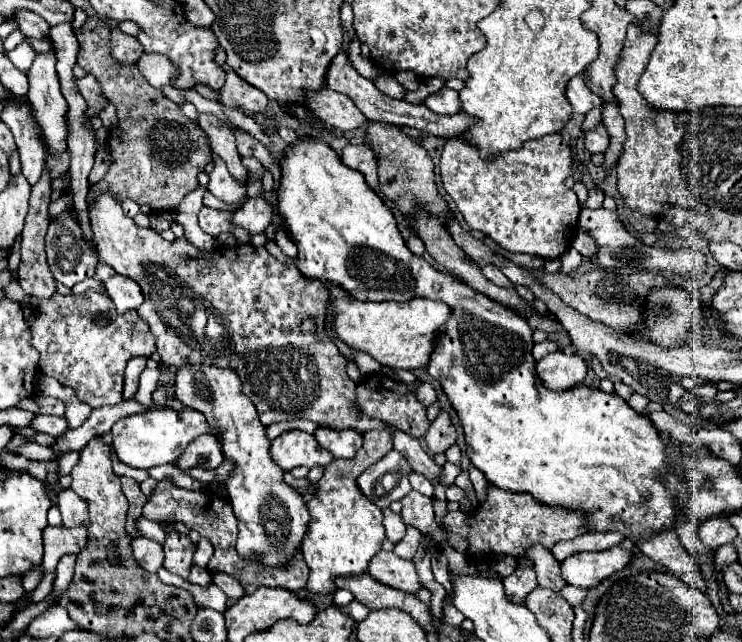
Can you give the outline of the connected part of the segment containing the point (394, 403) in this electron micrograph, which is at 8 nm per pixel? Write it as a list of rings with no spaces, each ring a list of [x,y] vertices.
[[[384,378],[384,386],[366,386],[364,382],[358,384],[356,388],[356,394],[358,394],[358,406],[372,418],[378,418],[394,428],[400,428],[416,438],[422,438],[430,426],[430,422],[426,420],[426,408],[416,400],[416,396],[412,394],[410,388],[416,388],[420,382],[408,386],[408,384],[402,384],[402,382],[396,382],[392,378]]]

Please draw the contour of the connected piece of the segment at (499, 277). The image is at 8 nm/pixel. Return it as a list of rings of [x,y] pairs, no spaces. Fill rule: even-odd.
[[[488,264],[486,268],[482,268],[482,274],[490,280],[490,282],[494,282],[496,286],[504,286],[504,288],[512,288],[514,284],[500,272],[500,268],[498,266],[492,266],[492,264]]]

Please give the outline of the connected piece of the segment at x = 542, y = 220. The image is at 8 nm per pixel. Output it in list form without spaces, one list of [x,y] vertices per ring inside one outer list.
[[[560,134],[530,140],[520,150],[500,154],[494,162],[484,162],[464,138],[450,138],[442,150],[440,174],[444,190],[456,202],[466,224],[490,236],[506,252],[524,252],[554,260],[560,258],[566,248],[570,248],[572,236],[576,234],[580,204],[574,190],[566,188],[564,184],[564,178],[570,178],[570,150]]]

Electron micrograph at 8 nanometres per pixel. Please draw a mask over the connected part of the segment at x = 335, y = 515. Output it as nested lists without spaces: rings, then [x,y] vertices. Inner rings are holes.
[[[372,430],[364,434],[364,446],[360,448],[360,452],[350,458],[350,460],[334,460],[328,468],[324,468],[324,476],[318,482],[318,492],[314,496],[314,500],[310,500],[306,504],[312,520],[308,524],[308,534],[302,542],[302,554],[304,560],[310,568],[310,578],[306,584],[306,590],[312,594],[334,594],[336,592],[336,584],[334,580],[338,576],[358,576],[362,572],[366,572],[368,562],[372,560],[372,556],[380,550],[382,542],[384,542],[384,526],[382,526],[382,510],[376,508],[376,504],[372,504],[356,486],[356,478],[372,464],[376,464],[384,454],[388,454],[392,450],[392,434],[390,430]]]

